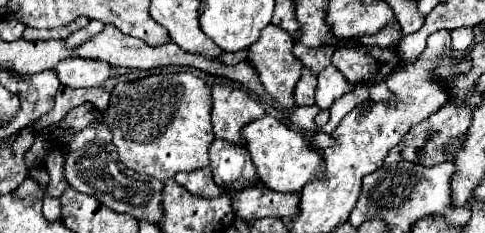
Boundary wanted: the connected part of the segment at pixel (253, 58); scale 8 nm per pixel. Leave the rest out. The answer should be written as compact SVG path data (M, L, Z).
M269 24L269 26L263 28L261 38L249 48L247 62L257 70L265 92L271 96L271 100L273 100L275 104L279 104L279 108L281 108L281 112L285 114L285 118L287 118L291 124L295 124L295 126L299 126L299 128L303 128L303 130L313 132L313 130L317 128L315 122L313 122L313 118L317 116L319 108L317 108L315 104L309 106L309 108L295 106L295 100L293 100L295 84L297 84L297 80L301 78L301 68L303 68L303 62L293 54L293 46L295 46L295 40L291 38L289 32L285 32L285 30L277 28L277 26L273 26L273 24Z

